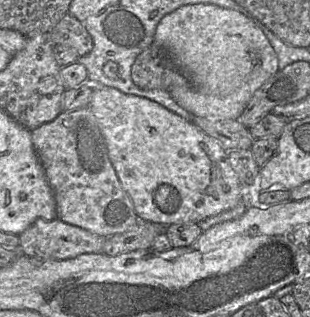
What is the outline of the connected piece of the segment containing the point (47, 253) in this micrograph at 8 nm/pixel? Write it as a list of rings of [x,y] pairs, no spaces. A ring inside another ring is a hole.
[[[37,219],[18,236],[23,253],[40,260],[66,260],[87,253],[102,253],[106,241],[106,237],[59,219]]]

